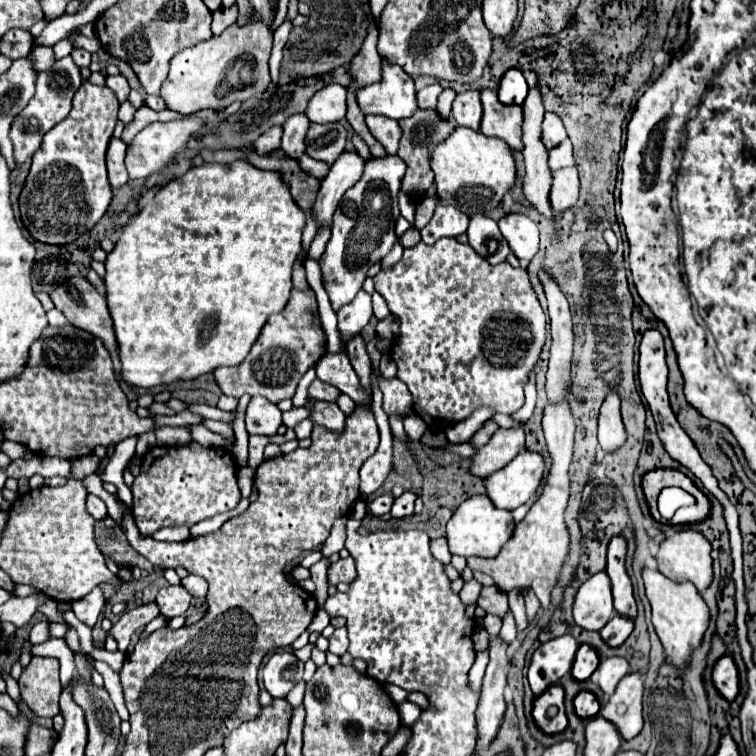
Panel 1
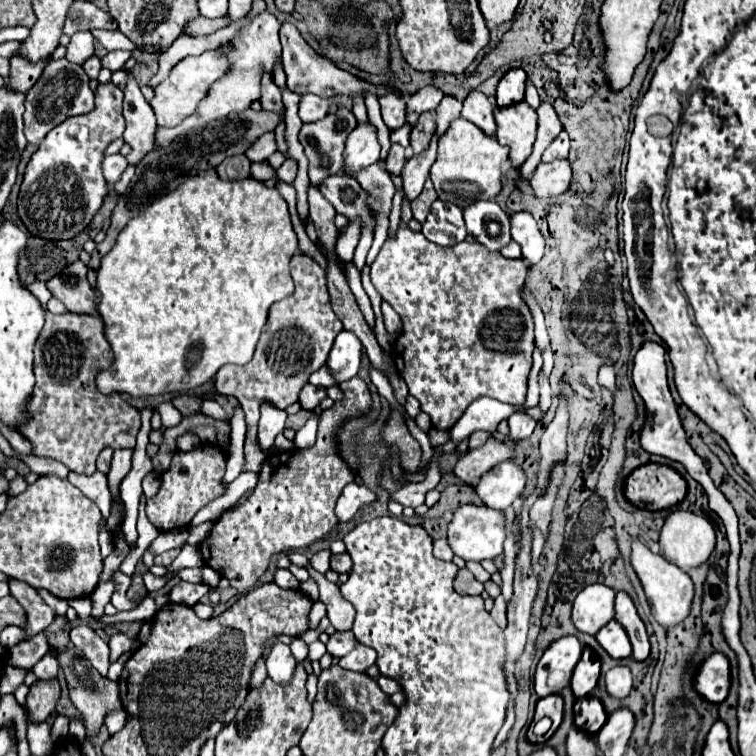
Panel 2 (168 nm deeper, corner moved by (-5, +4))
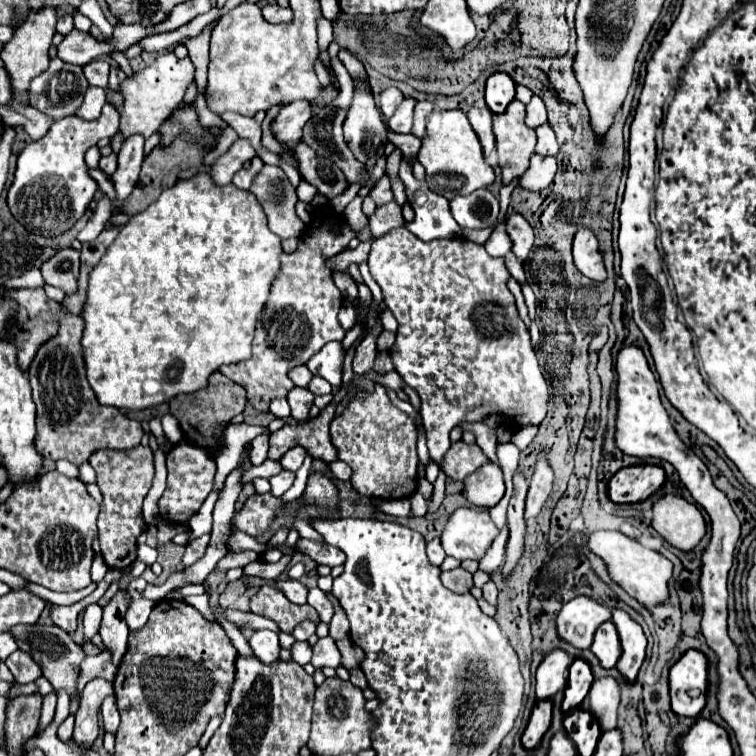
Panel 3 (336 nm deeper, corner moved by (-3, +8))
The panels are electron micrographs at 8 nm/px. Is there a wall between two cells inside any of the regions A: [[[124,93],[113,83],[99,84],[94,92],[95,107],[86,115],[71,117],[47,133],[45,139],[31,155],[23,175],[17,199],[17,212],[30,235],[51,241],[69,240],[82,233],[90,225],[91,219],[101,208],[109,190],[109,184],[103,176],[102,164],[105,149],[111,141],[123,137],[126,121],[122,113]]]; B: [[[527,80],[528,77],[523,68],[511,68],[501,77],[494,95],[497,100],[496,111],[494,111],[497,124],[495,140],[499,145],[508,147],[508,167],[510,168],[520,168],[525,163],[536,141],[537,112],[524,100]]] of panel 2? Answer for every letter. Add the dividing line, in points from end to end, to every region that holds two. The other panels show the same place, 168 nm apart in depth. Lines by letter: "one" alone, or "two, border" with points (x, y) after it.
A: one
B: two, border (523, 100), (503, 108), (496, 108)

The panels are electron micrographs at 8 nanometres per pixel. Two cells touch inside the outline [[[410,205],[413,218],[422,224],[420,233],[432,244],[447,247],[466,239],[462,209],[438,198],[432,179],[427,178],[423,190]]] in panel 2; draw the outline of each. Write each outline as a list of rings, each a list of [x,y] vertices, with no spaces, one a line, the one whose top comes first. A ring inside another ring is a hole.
[[[427,178],[419,196],[417,196],[413,201],[410,201],[413,218],[423,224],[427,218],[427,214],[429,214],[432,200],[436,199],[438,199],[438,195],[433,186],[432,179]]]
[[[442,198],[432,200],[420,233],[434,245],[447,247],[463,242],[468,234],[462,209]]]

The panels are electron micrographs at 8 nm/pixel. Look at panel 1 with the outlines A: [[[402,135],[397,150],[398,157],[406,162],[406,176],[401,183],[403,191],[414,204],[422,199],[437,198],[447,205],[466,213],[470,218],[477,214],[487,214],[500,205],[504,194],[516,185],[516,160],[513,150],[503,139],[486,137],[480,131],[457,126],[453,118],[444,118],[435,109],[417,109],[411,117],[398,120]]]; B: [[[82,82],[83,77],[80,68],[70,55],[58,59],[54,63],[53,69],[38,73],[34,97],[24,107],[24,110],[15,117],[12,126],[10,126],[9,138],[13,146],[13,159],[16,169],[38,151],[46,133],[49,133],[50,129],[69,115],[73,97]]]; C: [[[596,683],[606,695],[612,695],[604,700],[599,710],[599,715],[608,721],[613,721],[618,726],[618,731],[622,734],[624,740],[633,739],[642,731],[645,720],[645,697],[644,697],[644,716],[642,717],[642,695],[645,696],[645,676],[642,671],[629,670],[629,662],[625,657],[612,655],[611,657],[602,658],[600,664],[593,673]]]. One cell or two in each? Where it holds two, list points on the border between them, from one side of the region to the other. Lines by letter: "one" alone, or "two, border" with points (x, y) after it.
A: two, border (456, 125), (453, 131), (429, 156), (429, 164), (434, 175), (434, 186), (438, 198)
B: one
C: two, border (629, 670), (617, 683), (613, 694)

